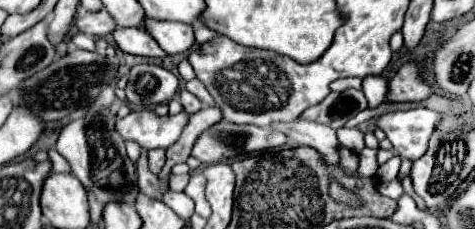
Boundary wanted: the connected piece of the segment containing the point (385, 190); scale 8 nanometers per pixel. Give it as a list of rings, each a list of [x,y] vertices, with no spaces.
[[[394,179],[394,181],[386,181],[386,183],[378,183],[378,193],[384,197],[390,197],[390,199],[398,199],[404,193],[404,189],[402,189],[400,181]]]

